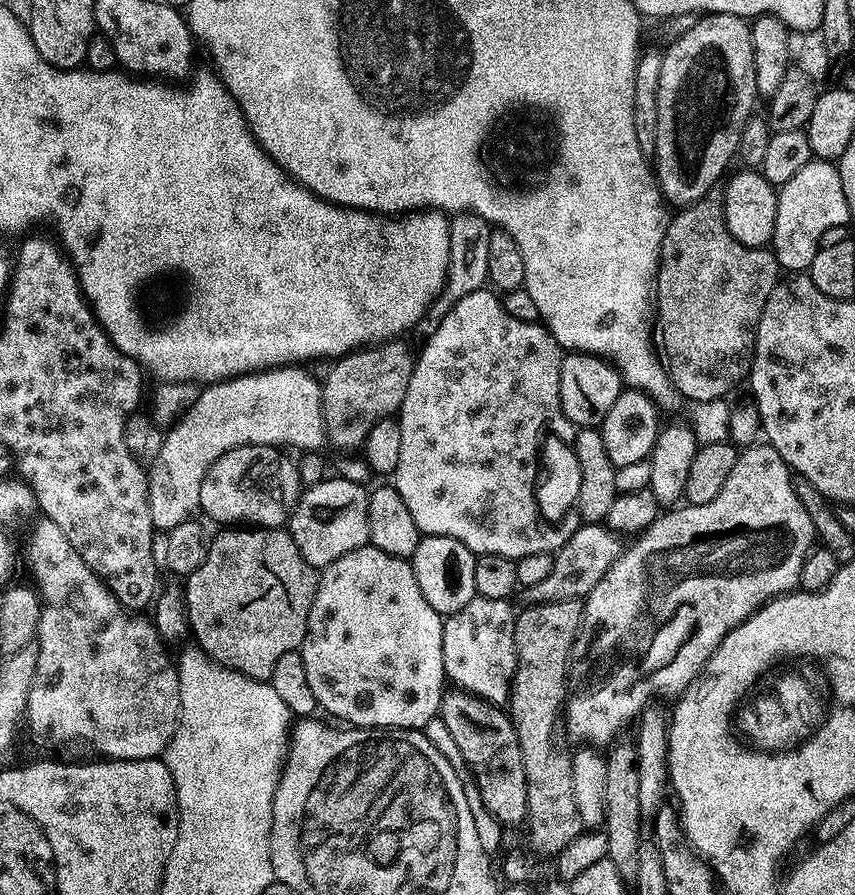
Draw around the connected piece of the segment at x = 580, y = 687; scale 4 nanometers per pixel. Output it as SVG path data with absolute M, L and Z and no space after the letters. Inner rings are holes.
M756 442L745 447L737 455L734 470L730 470L730 478L726 478L726 486L722 486L718 498L714 498L708 504L685 503L675 510L668 510L657 516L656 521L644 532L639 533L638 539L632 542L637 542L637 544L632 544L629 548L627 545L614 562L614 566L610 566L610 570L606 570L602 582L598 582L598 586L594 586L594 590L590 590L590 594L584 597L582 620L587 627L589 624L590 627L596 628L596 633L593 634L588 649L580 657L577 655L571 665L566 699L562 707L563 727L565 724L569 734L574 739L580 740L576 742L583 742L588 746L600 746L598 744L608 743L611 745L613 743L611 740L628 723L632 724L641 712L655 701L652 700L655 696L679 697L680 693L699 676L704 669L704 663L714 654L714 650L720 645L722 638L726 638L726 634L730 630L737 628L742 621L749 620L763 604L793 591L799 585L802 568L817 540L814 522L810 518L810 514L806 514L806 506L802 506L796 493L794 473L788 467L788 463L780 457L778 450L774 450L772 445L767 442Z

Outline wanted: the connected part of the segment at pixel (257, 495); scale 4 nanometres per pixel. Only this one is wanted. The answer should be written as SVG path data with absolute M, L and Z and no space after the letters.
M247 444L223 452L204 475L199 511L224 524L220 526L284 528L302 485L299 467L283 454L288 455L271 444Z

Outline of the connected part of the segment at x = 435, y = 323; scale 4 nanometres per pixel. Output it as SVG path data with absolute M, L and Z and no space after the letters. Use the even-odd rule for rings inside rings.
M458 212L449 219L450 230L450 258L448 259L448 273L444 288L440 291L440 297L418 318L414 332L420 338L426 338L442 326L442 318L450 314L450 310L466 294L479 292L488 284L488 267L490 266L490 234L493 225L486 218L482 218L477 212Z

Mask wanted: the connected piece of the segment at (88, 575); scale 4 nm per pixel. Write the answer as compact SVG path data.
M37 515L37 520L33 522L32 529L28 532L28 545L25 546L24 552L22 548L22 556L28 559L28 568L32 571L32 580L31 583L34 585L35 591L38 593L40 598L40 621L38 622L38 626L36 627L36 638L35 642L39 644L40 649L38 650L38 662L37 669L34 670L34 678L33 685L30 686L28 705L26 711L26 720L30 722L31 726L36 730L37 734L40 736L45 736L48 740L53 740L56 744L68 744L71 740L77 740L80 744L89 744L92 748L98 748L101 752L101 755L108 757L109 759L116 760L150 760L157 759L160 755L163 755L164 748L169 744L170 738L176 732L177 722L180 718L180 706L181 706L181 698L180 698L180 683L178 682L178 666L175 664L175 661L170 660L166 648L164 646L165 641L161 636L160 632L157 630L155 623L148 617L148 619L142 617L144 615L139 613L130 613L127 609L123 608L122 605L118 602L117 598L111 590L102 583L99 578L96 577L95 574L90 570L90 566L86 566L86 562L82 562L82 558L78 554L78 550L74 550L74 546L70 546L70 542L66 538L66 534L62 534L62 530L59 526L54 522L50 522L50 518L46 518L44 515Z

